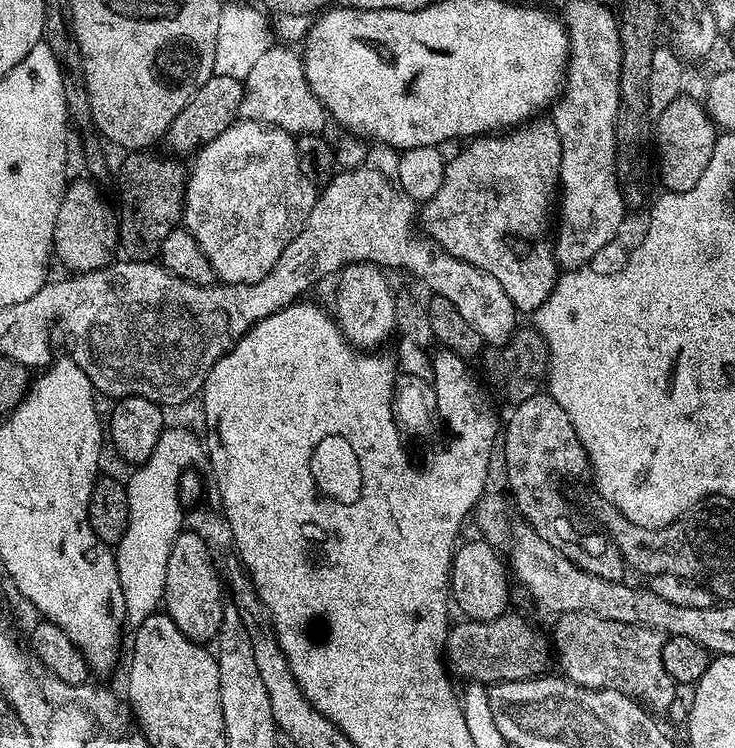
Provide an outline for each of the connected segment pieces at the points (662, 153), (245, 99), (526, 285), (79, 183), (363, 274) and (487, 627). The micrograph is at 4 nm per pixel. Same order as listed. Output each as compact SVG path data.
M686 94L680 95L671 104L664 108L662 112L657 113L654 122L654 158L656 161L656 170L660 172L660 180L665 191L674 193L685 193L686 190L692 190L698 184L698 179L706 170L706 165L713 157L713 146L718 139L718 130L707 114L707 109L692 98L686 97Z
M273 46L258 58L258 63L250 69L250 74L242 82L242 106L240 120L253 120L259 124L269 124L271 128L280 128L283 132L299 134L302 132L323 133L326 113L322 102L310 90L306 82L304 62L299 51L292 46Z
M533 118L503 134L485 134L469 139L465 143L468 145L445 163L442 190L438 190L434 198L423 201L418 212L419 227L433 245L498 278L514 306L521 313L528 314L535 313L536 308L550 298L558 275L550 228L548 232L548 207L551 204L553 207L560 187L562 142L555 123L548 118L540 119L544 118Z
M73 179L65 187L64 200L58 210L58 218L52 235L55 259L60 259L73 273L93 272L107 268L118 252L118 216L104 196L95 188L93 181Z
M353 262L345 264L338 273L340 285L336 288L336 312L334 311L334 319L340 326L340 332L348 340L349 344L354 348L361 350L379 349L379 344L393 333L396 332L395 310L394 310L394 292L388 289L388 280L384 276L379 264L370 264L367 262Z
M505 614L495 616L492 620L469 620L461 619L461 624L453 623L448 630L448 643L446 645L446 664L453 677L467 682L476 680L479 684L491 686L502 684L506 680L526 680L539 677L547 673L548 668L548 648L550 652L550 640L544 636L532 624L527 624L520 616Z

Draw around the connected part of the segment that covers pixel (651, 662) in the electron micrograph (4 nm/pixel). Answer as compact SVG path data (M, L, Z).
M566 612L559 617L556 629L550 632L550 640L560 651L560 668L564 679L573 680L583 688L615 688L625 696L635 698L645 709L653 713L664 712L676 700L678 685L666 674L666 666L662 666L662 646L665 637L653 628L636 628L632 624L623 624L613 620L603 620L588 612Z

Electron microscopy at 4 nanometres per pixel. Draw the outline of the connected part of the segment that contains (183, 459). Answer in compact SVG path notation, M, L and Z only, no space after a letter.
M172 426L165 427L163 434L158 438L158 446L154 446L154 454L150 454L150 458L146 458L146 462L142 465L142 470L136 470L132 477L127 477L126 487L128 490L128 521L126 522L126 534L122 534L120 543L115 545L114 551L116 554L116 565L118 566L118 582L122 582L122 598L124 599L124 622L125 625L135 628L146 622L146 618L150 618L163 605L164 591L166 590L166 566L170 562L170 550L174 546L177 536L180 535L182 529L185 527L184 516L181 511L182 505L180 502L180 479L184 472L189 471L199 460L203 461L206 456L206 448L200 440L188 428L172 428Z

